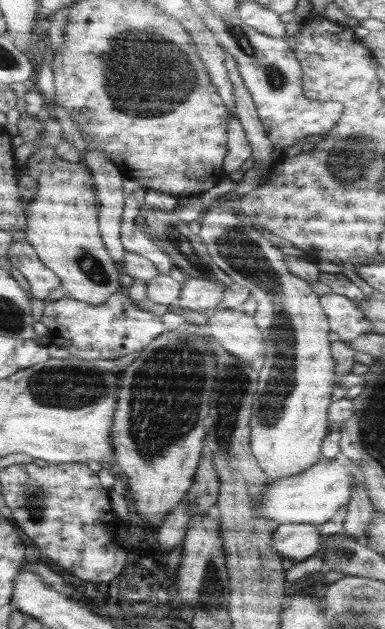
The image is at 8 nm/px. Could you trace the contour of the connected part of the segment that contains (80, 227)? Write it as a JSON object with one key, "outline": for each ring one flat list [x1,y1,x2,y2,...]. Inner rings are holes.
{"outline":[[39,145,27,162,29,176,35,178,39,186,37,186,35,198,29,202,29,206,25,210,25,214,27,214,25,240,35,248,39,260,60,278,60,286,66,294,81,302,100,305,113,293,123,290,123,288,119,288,121,286,119,272,117,272,119,268,109,256,102,236,97,230,97,200,95,200,95,190,93,190,93,182,91,182,91,172,84,164,67,162,59,157,54,146]]}

